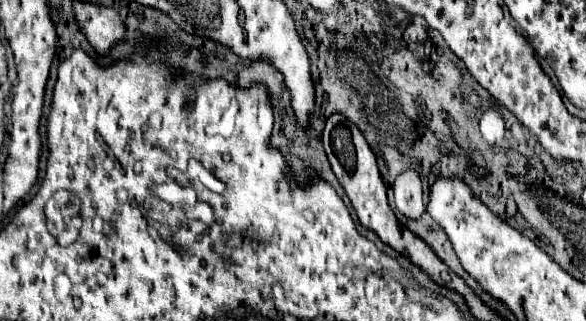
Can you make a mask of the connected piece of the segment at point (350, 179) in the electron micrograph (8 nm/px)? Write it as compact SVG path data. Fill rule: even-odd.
M333 113L327 119L325 129L323 129L323 147L329 157L331 169L333 169L335 177L339 179L341 187L345 189L347 197L351 199L363 227L375 231L385 243L389 243L393 249L397 249L401 253L413 253L413 251L417 251L415 247L429 247L427 243L419 241L419 237L415 237L415 233L411 233L405 225L401 225L399 219L395 217L393 209L389 207L385 181L383 181L379 167L377 167L377 157L371 151L361 129L355 123L351 123L341 113ZM347 165L351 165L351 169L347 169Z

